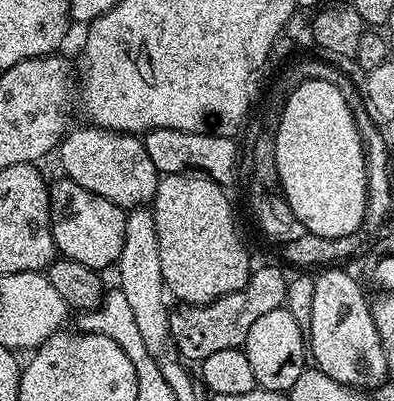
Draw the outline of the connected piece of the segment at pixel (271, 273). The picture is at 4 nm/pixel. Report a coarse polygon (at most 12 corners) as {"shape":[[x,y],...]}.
{"shape":[[286,275],[248,284],[202,306],[178,305],[170,334],[200,364],[244,347],[251,324],[285,305]]}

